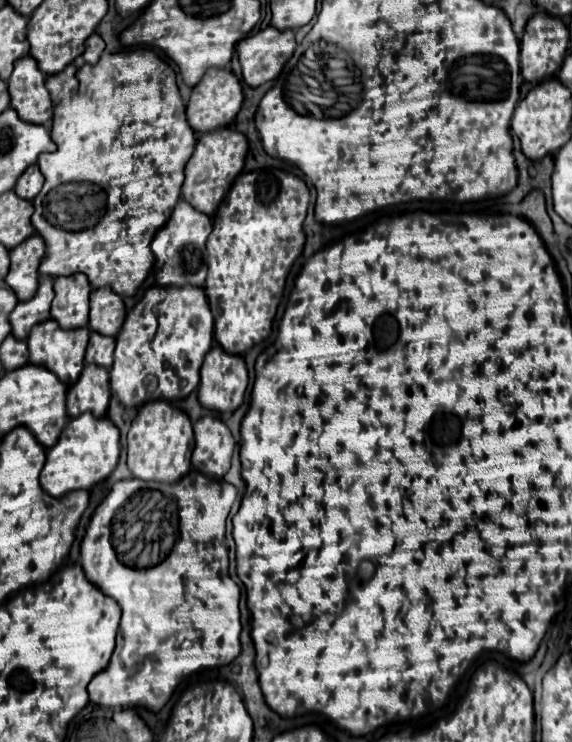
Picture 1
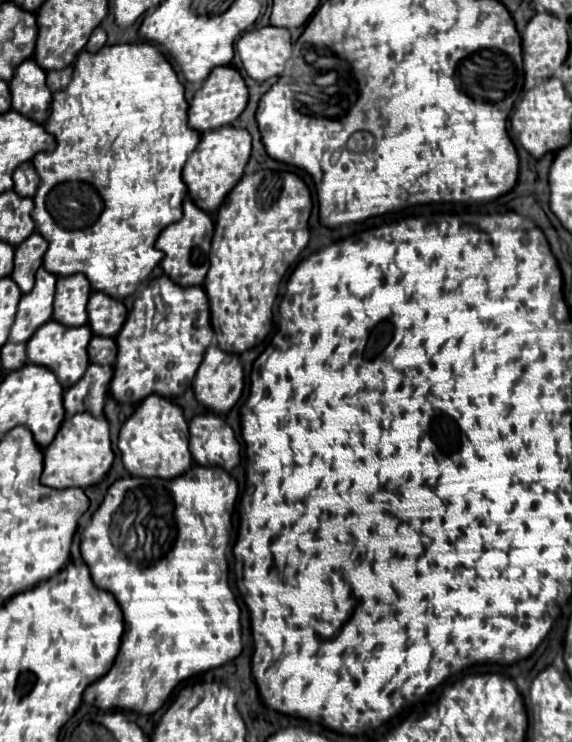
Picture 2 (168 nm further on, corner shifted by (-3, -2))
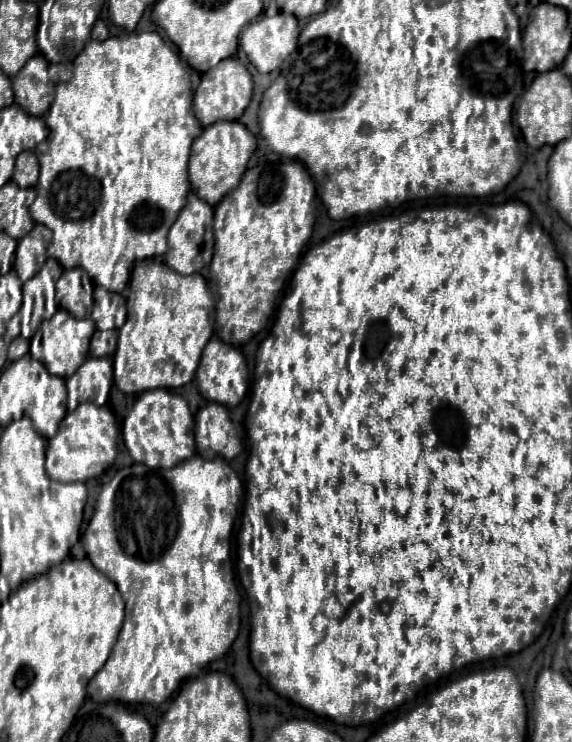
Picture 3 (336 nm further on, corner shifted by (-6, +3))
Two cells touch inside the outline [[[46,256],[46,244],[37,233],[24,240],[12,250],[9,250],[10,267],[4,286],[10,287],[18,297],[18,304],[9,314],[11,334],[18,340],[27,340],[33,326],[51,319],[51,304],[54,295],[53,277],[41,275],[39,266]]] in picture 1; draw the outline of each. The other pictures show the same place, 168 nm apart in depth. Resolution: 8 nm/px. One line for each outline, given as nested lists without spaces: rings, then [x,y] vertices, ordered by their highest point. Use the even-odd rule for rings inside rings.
[[[37,233],[9,250],[10,267],[4,286],[10,287],[19,302],[32,299],[39,285],[39,266],[46,256],[46,244]]]
[[[39,275],[39,285],[35,296],[26,301],[19,302],[9,314],[11,334],[18,340],[27,340],[33,326],[51,319],[51,304],[54,295],[53,277]]]

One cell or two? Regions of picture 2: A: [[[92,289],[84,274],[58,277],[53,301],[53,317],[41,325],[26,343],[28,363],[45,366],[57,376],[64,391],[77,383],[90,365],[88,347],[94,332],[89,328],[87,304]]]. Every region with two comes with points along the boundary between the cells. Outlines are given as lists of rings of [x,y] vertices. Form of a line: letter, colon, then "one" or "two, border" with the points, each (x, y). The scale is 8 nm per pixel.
A: two, border (52, 319), (56, 319), (69, 326), (87, 324)

